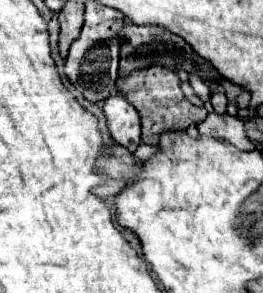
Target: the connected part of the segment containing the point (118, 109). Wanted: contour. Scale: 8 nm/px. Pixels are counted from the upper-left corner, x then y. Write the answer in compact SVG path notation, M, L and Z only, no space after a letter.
M123 93L109 95L101 105L111 137L125 149L137 149L141 143L141 119L139 111L127 101Z

